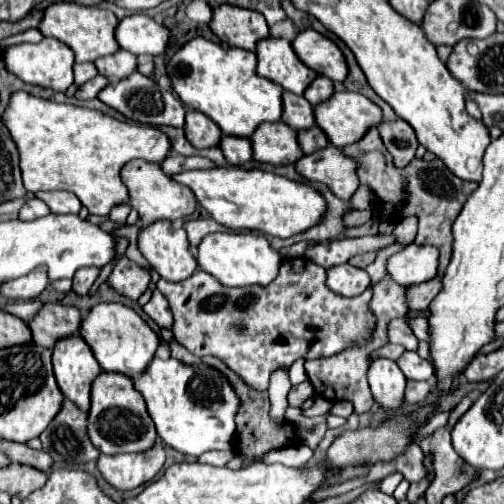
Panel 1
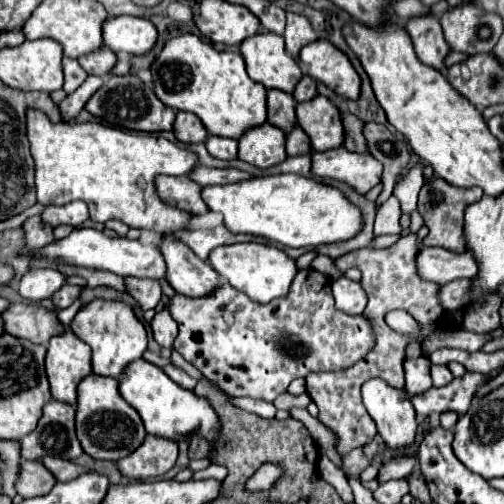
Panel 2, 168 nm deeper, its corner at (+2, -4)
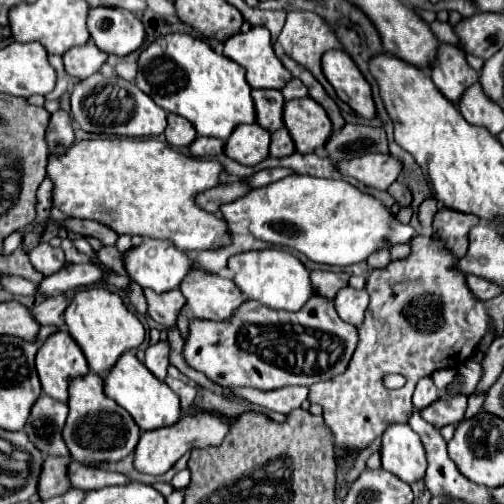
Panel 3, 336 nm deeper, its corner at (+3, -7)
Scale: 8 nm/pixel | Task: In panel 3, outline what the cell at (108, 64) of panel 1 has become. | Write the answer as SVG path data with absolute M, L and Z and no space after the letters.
M87 42L81 48L71 48L71 52L63 54L65 60L65 70L71 76L79 76L79 78L89 78L97 72L101 72L101 66L107 60L107 54L101 52L99 48L95 48L93 42Z

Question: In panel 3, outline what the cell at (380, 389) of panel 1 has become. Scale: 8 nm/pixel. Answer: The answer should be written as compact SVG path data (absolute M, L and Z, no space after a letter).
M389 424L381 436L381 460L387 472L393 472L407 484L421 480L427 468L425 448L409 424Z

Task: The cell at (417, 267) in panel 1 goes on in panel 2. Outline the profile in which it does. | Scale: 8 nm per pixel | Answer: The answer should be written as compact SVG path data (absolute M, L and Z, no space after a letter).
M422 247L418 253L418 271L426 281L446 285L460 277L476 277L478 265L472 253L452 253L442 247Z

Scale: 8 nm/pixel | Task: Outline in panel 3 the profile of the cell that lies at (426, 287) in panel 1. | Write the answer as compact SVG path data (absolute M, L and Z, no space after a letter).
M473 274L467 276L467 286L469 286L471 294L473 294L477 300L491 300L491 298L495 298L495 296L501 292L499 286L491 284L491 282L487 282L487 280L481 280L479 276L473 276Z

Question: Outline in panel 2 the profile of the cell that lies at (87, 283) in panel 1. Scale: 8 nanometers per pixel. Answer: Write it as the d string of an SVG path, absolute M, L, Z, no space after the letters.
M64 285L64 287L62 287L60 291L56 291L54 297L52 297L54 309L58 311L58 309L70 307L70 305L78 299L78 295L80 295L80 287L76 287L76 285Z

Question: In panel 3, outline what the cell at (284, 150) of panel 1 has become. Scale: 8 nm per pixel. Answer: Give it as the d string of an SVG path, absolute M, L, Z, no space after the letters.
M247 124L235 128L225 142L225 154L243 166L255 166L269 156L271 134L259 124Z

